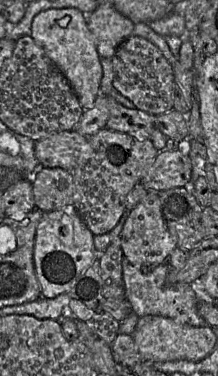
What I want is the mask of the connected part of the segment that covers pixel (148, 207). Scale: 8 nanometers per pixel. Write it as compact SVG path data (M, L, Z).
M148 191L131 210L119 234L119 241L124 258L139 269L144 264L157 266L167 262L177 245L163 217L159 191Z

